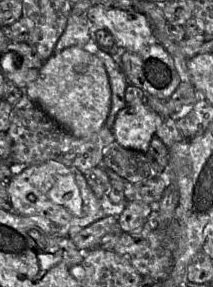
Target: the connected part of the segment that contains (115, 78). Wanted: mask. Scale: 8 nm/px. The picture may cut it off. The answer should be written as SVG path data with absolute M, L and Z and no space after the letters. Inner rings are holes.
M90 39L84 48L96 55L103 62L107 71L111 87L111 102L105 126L112 130L117 113L127 105L125 89L129 83L115 59L104 49L98 47L95 40Z

